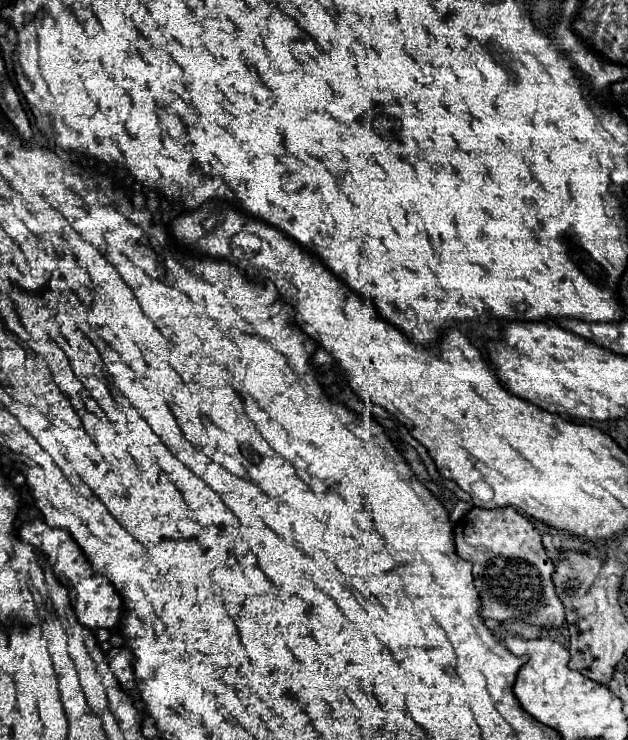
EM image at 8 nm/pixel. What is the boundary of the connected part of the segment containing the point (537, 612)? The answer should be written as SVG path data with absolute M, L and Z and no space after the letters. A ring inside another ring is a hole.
M474 506L454 528L456 552L474 564L474 586L482 596L482 618L524 620L542 628L564 622L562 604L552 584L552 560L548 558L540 532L512 506L478 508Z

